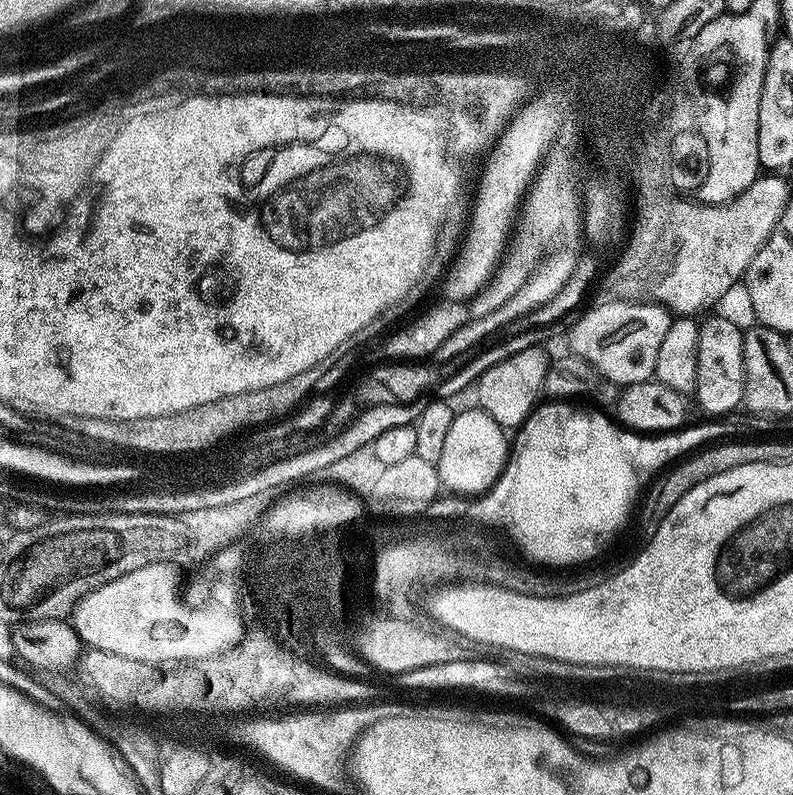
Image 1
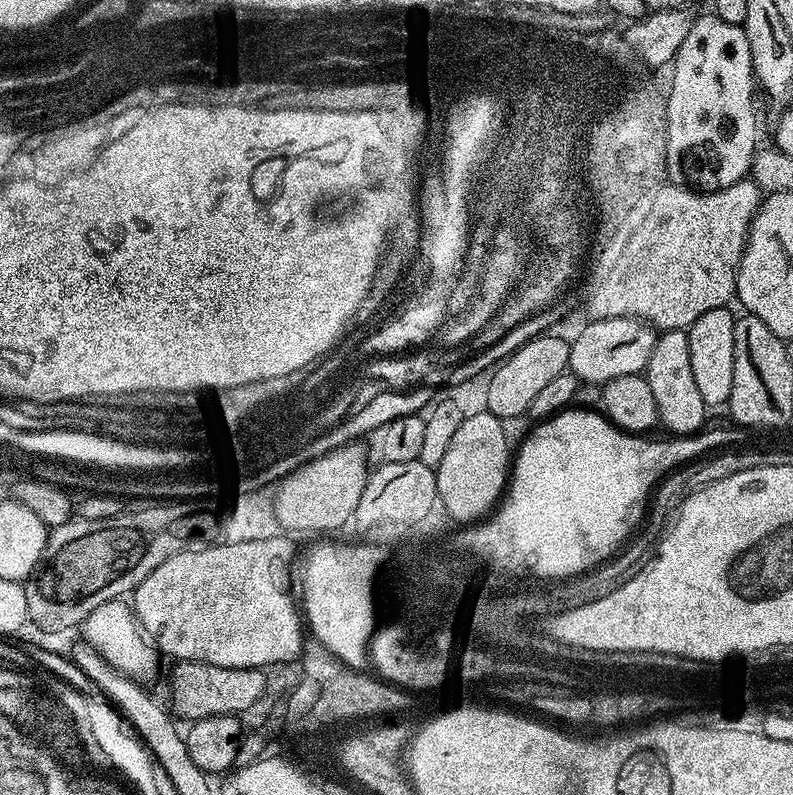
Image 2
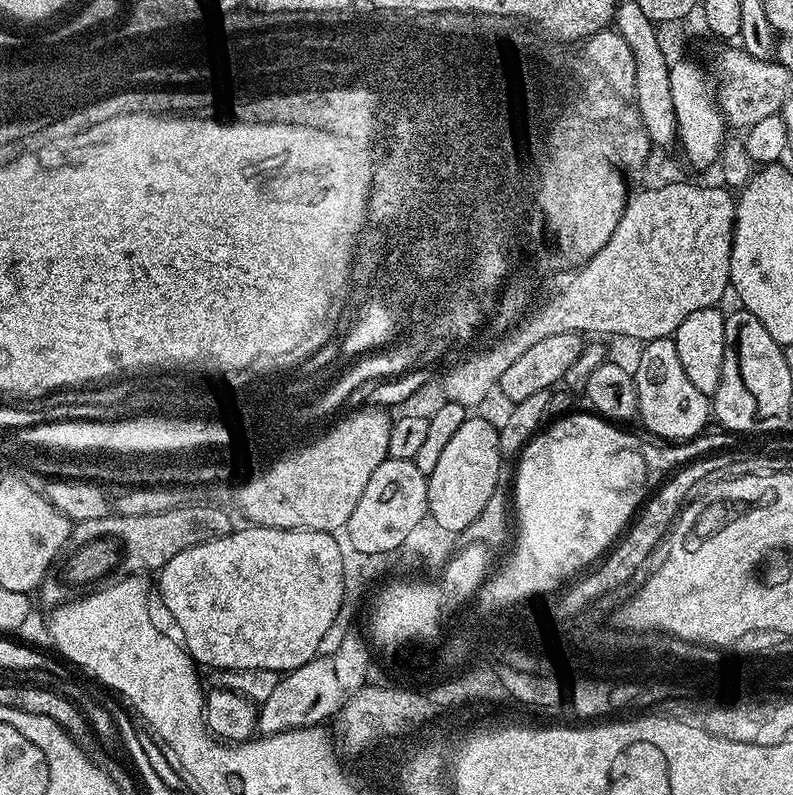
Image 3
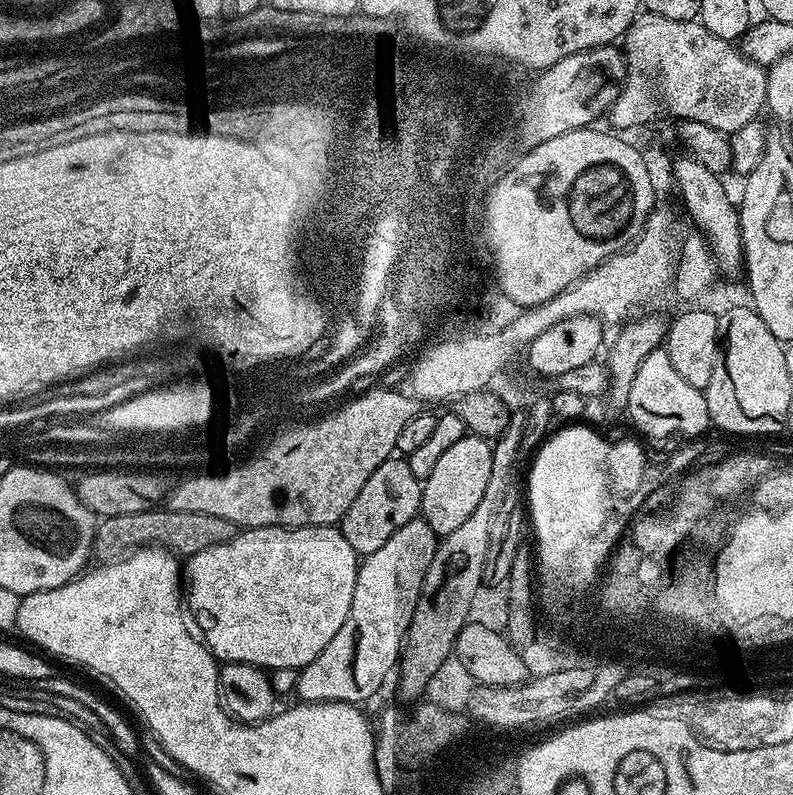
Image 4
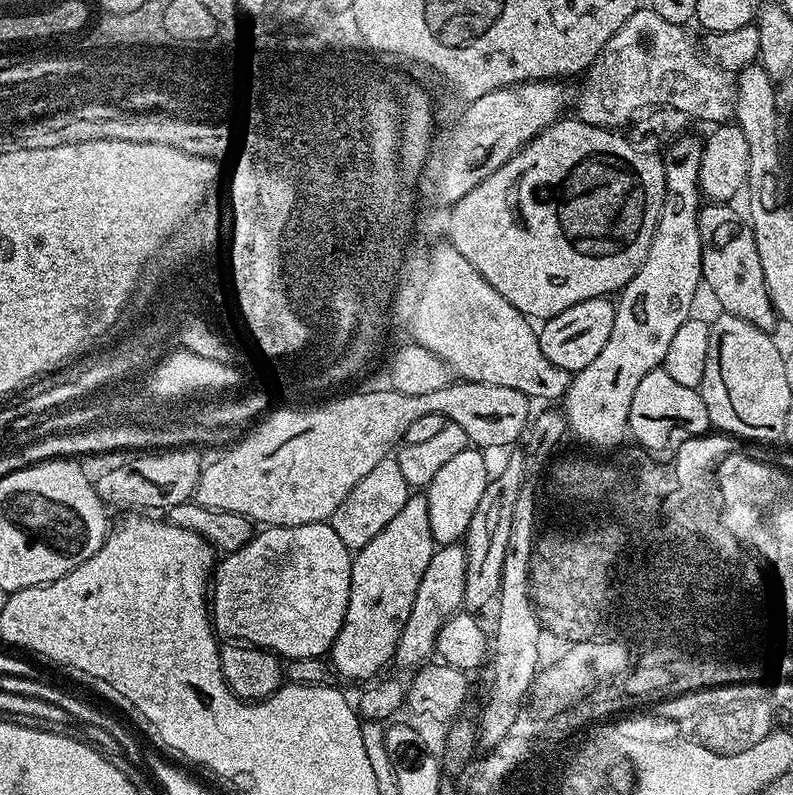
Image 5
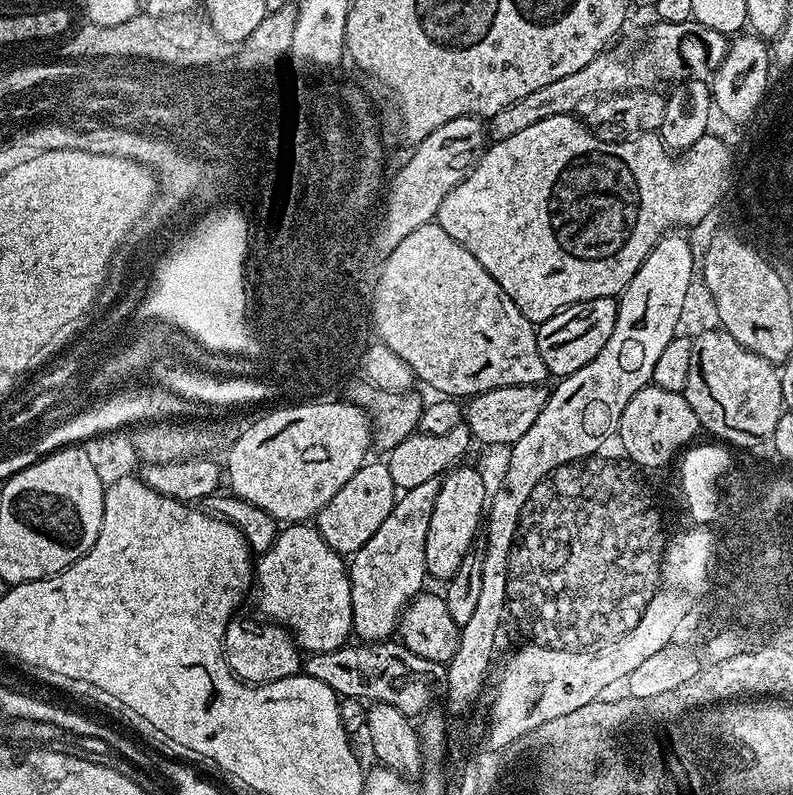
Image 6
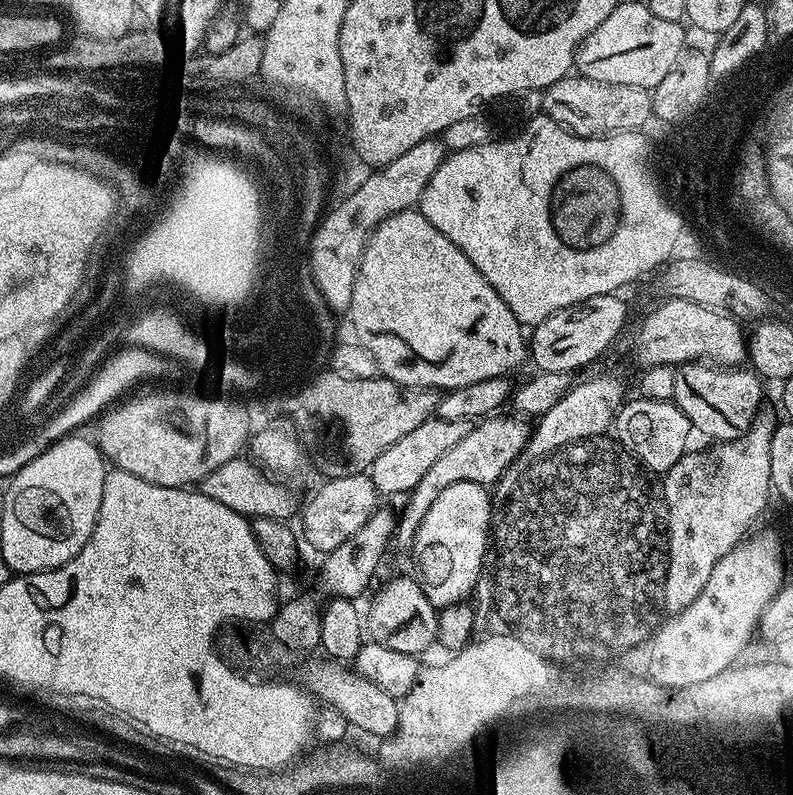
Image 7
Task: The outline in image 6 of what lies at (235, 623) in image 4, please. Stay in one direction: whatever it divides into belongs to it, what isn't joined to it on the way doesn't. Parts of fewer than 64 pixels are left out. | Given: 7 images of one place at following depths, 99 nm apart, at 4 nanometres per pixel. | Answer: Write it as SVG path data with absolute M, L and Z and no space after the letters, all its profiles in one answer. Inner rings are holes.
M292 522L281 527L276 541L267 552L259 553L254 564L254 597L260 603L261 617L284 625L297 645L305 653L334 651L347 645L352 635L352 599L345 557L341 556L322 538L322 534L311 523Z

